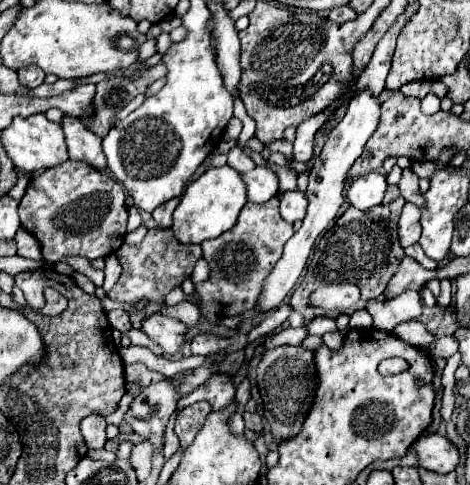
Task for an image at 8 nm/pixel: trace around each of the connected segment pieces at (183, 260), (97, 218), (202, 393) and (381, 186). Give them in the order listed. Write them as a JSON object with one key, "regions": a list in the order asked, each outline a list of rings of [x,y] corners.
{"regions":[[[[149,229],[145,239],[135,245],[135,247],[129,247],[129,245],[123,245],[119,249],[119,261],[121,261],[121,267],[123,267],[123,273],[119,277],[119,281],[113,285],[113,289],[107,293],[109,299],[113,301],[123,301],[123,303],[135,303],[139,299],[149,299],[149,307],[145,307],[143,311],[131,315],[131,325],[135,329],[141,327],[141,321],[145,317],[149,317],[151,313],[157,313],[159,311],[159,305],[163,303],[163,297],[175,289],[177,285],[183,283],[185,277],[191,275],[193,271],[193,265],[195,261],[201,257],[201,247],[199,245],[181,245],[171,229]]],[[[67,161],[59,167],[35,173],[19,203],[19,219],[23,229],[37,237],[43,257],[49,263],[57,263],[67,255],[83,255],[87,259],[107,257],[123,245],[123,237],[127,233],[127,205],[123,187],[107,173],[93,169],[83,161]]],[[[215,373],[213,379],[199,385],[195,391],[189,394],[179,395],[177,411],[185,409],[187,405],[193,405],[197,401],[209,401],[213,411],[223,411],[227,405],[235,399],[235,385],[231,375],[227,373]]],[[[367,173],[355,179],[347,191],[347,199],[353,207],[367,211],[373,205],[381,205],[387,189],[387,177],[381,173]]]]}

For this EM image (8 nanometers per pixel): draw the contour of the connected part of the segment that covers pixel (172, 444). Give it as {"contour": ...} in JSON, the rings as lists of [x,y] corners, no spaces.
{"contour":[[[177,413],[169,419],[169,425],[167,425],[167,431],[165,431],[165,447],[163,447],[165,459],[169,459],[169,457],[179,449],[179,439],[177,439],[177,435],[175,435],[175,431],[173,431],[175,419],[177,419]]]}

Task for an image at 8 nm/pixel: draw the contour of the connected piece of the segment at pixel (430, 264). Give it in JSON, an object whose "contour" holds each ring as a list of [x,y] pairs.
{"contour":[[[415,243],[415,245],[407,247],[407,249],[405,249],[405,255],[413,257],[413,259],[415,259],[421,267],[425,267],[425,269],[433,269],[433,267],[437,267],[433,259],[427,259],[427,255],[425,255],[425,251],[419,247],[419,243]]]}

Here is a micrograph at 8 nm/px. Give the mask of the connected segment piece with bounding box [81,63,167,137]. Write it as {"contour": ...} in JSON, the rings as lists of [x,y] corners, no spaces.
{"contour":[[[157,63],[155,67],[149,67],[147,73],[143,73],[143,77],[139,77],[137,81],[125,81],[125,79],[111,79],[111,81],[101,81],[97,83],[97,91],[93,97],[93,113],[89,117],[81,117],[83,125],[99,135],[105,137],[109,133],[109,129],[115,125],[115,115],[139,93],[147,91],[147,87],[165,77],[167,67],[165,63]]]}

